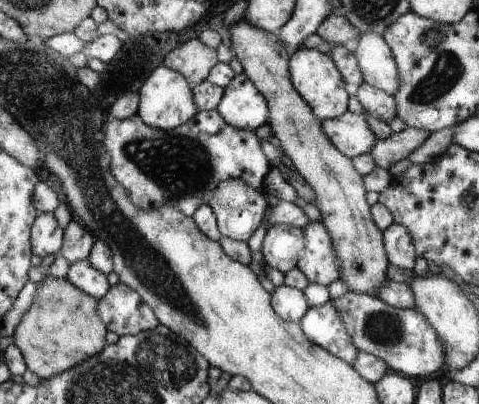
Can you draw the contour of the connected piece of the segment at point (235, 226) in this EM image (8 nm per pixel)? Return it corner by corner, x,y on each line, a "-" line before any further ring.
241,180
222,182
208,205
215,213
222,236
239,242
251,238
270,206
264,193

